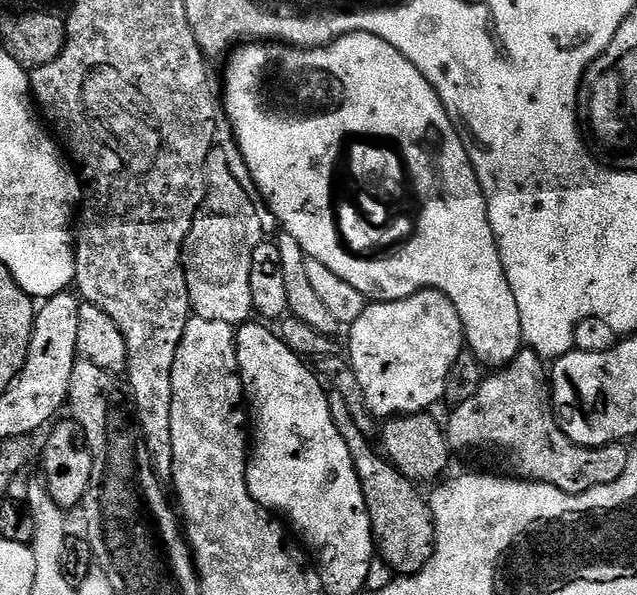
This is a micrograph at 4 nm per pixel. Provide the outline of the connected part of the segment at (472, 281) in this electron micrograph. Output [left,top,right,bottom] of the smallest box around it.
[223,31,523,368]

